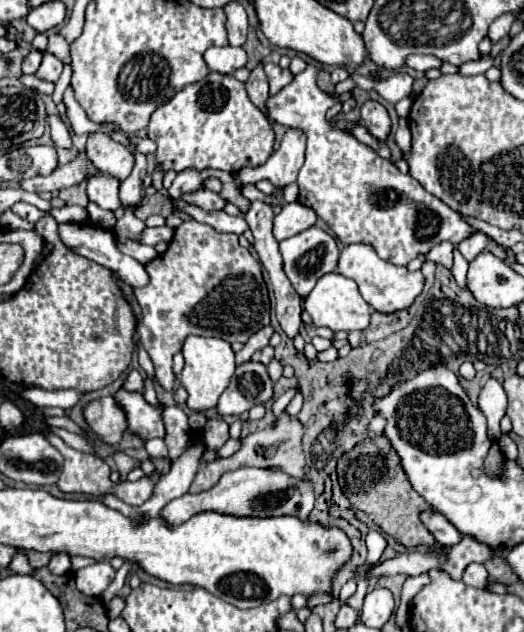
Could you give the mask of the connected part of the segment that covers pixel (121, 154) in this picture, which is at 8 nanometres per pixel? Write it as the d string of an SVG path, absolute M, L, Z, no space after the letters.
M95 131L89 135L87 139L87 159L91 159L91 163L105 175L113 175L119 181L123 181L131 169L133 169L133 155L129 153L127 147L123 147L121 143L113 141L107 133L103 131Z

